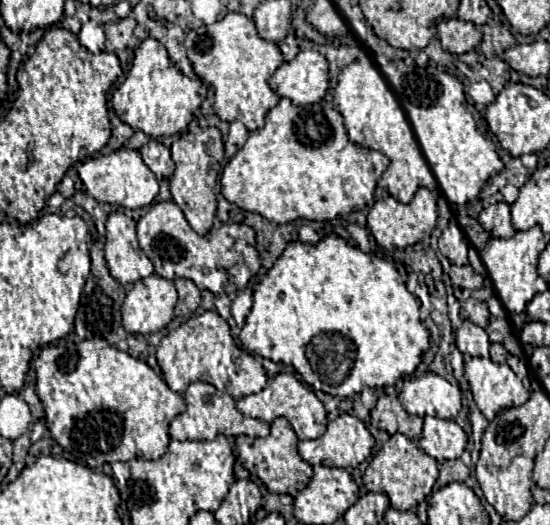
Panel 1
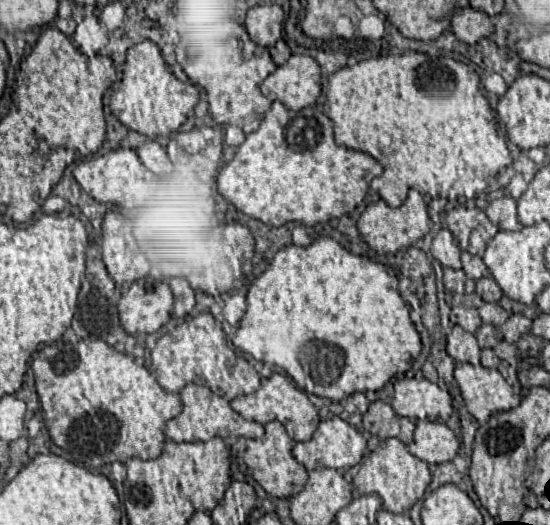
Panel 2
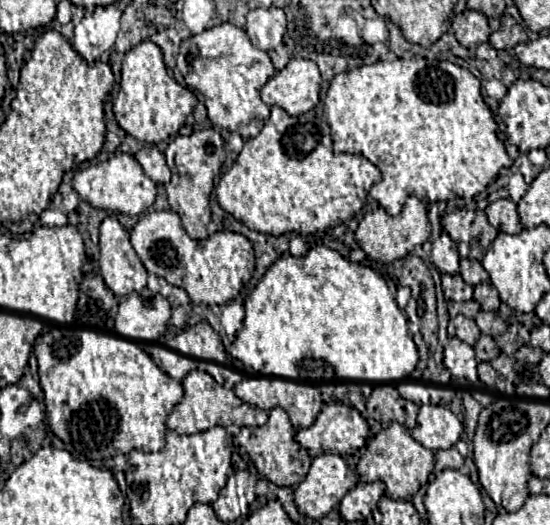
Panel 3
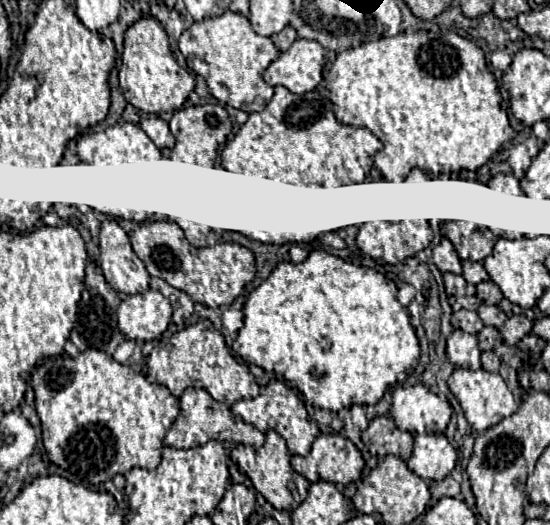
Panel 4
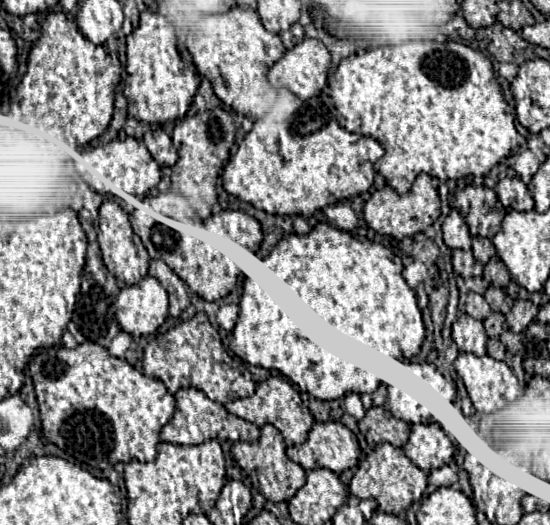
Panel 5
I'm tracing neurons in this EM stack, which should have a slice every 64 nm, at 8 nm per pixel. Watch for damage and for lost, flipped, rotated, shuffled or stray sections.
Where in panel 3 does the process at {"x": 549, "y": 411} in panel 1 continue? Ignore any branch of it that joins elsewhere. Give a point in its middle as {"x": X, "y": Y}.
{"x": 507, "y": 431}

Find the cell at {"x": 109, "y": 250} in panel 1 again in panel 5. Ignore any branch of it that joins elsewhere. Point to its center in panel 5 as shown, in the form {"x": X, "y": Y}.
{"x": 124, "y": 253}

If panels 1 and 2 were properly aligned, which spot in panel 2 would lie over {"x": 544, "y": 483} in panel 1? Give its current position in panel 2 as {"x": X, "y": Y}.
{"x": 536, "y": 488}

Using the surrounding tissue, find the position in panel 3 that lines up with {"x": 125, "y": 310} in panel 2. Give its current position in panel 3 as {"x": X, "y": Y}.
{"x": 122, "y": 324}

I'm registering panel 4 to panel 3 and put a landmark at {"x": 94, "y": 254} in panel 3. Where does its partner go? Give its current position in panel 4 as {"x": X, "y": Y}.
{"x": 96, "y": 256}

